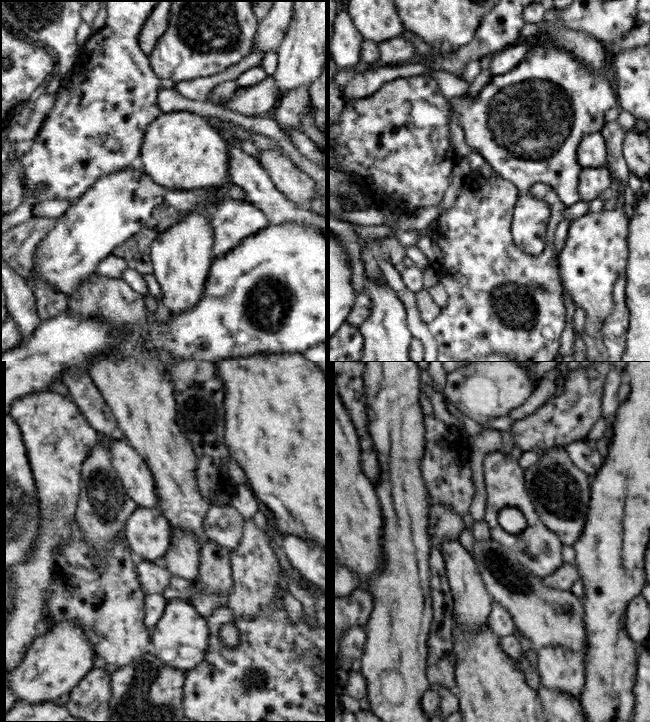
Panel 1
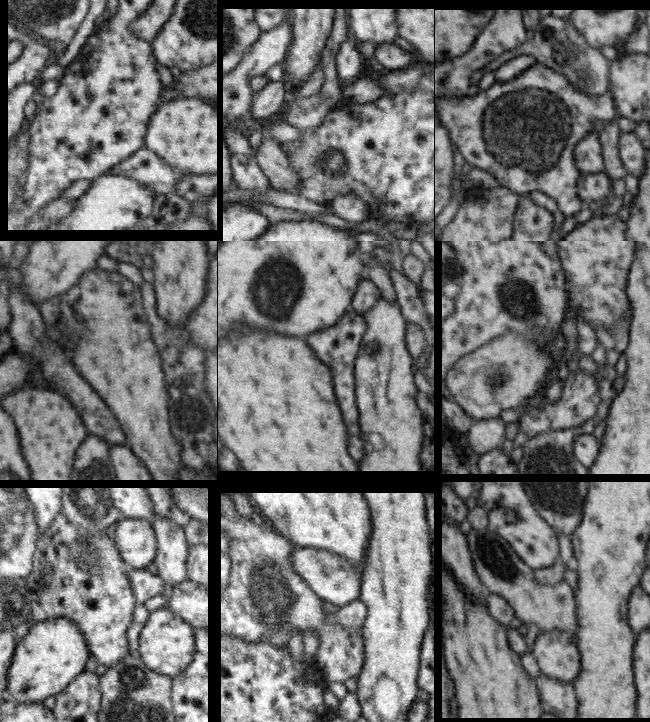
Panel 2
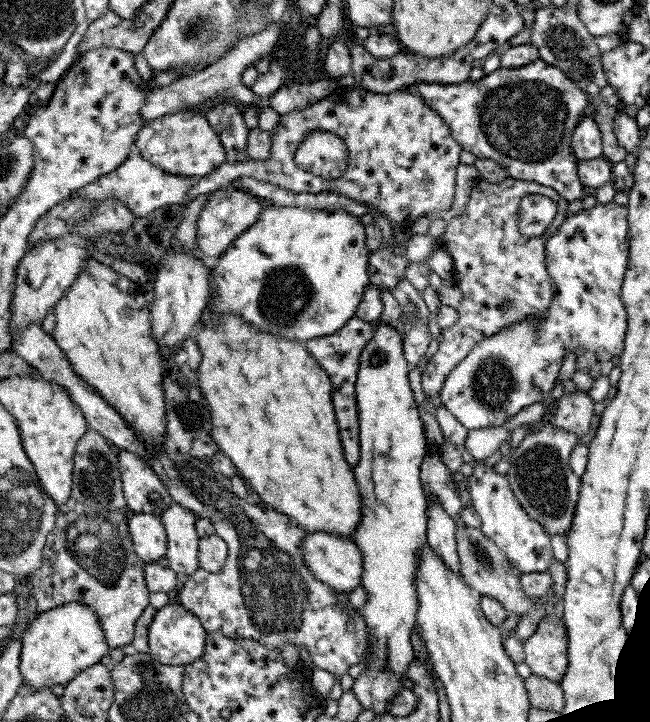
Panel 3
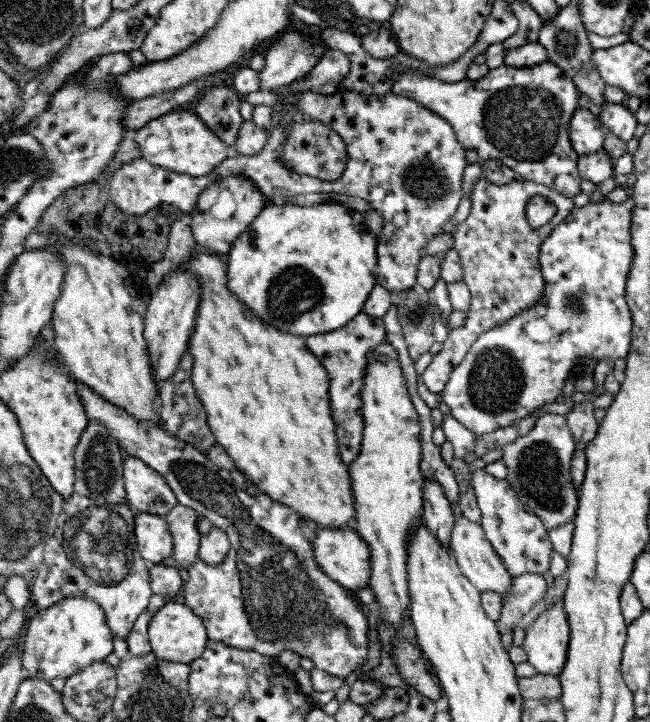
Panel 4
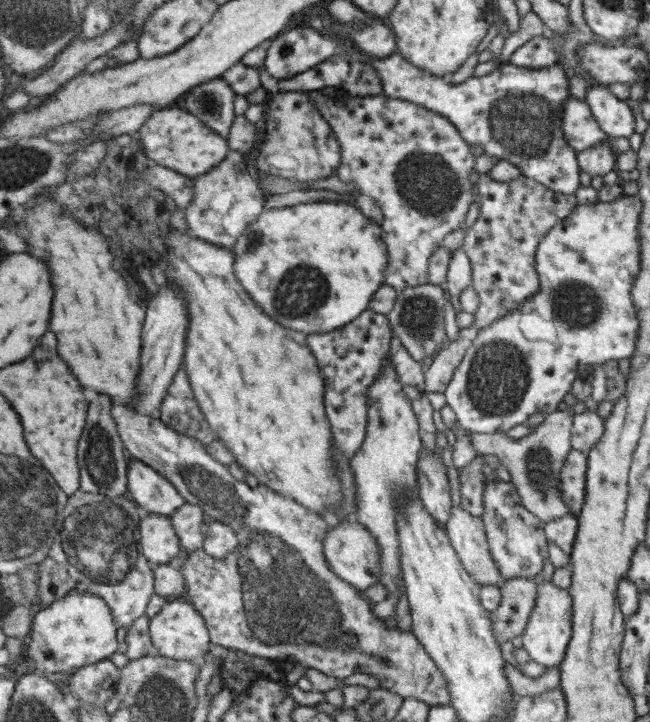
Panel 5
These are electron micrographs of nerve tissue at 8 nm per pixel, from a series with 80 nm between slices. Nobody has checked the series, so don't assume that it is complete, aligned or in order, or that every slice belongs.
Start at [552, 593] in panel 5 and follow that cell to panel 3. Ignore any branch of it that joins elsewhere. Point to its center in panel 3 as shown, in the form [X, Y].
[547, 651]

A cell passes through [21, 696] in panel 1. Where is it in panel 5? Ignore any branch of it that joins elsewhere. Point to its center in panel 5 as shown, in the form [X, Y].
[80, 630]

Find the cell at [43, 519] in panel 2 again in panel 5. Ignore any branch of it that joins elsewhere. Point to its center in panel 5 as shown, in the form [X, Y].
[47, 394]

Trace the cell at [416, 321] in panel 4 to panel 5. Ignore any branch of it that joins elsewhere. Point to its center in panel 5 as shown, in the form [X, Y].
[419, 316]

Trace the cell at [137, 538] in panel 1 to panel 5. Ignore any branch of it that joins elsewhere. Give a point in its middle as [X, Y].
[161, 545]

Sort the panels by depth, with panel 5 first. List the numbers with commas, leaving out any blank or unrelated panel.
5, 4, 3, 2, 1

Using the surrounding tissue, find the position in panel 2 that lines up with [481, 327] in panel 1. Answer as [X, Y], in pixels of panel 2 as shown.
[485, 320]

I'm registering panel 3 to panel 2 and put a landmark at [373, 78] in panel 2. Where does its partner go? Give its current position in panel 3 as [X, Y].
[367, 69]

